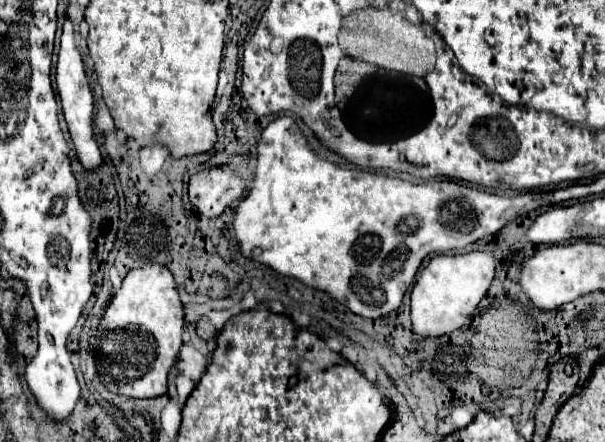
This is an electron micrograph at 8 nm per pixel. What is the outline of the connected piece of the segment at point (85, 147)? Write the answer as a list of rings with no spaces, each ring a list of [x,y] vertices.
[[[67,18],[63,24],[63,36],[61,36],[61,50],[59,50],[59,62],[57,62],[57,90],[61,96],[61,106],[63,106],[63,116],[67,120],[69,126],[69,134],[71,140],[75,144],[77,156],[81,160],[81,164],[85,168],[97,168],[101,164],[101,152],[99,152],[99,144],[95,140],[95,132],[93,132],[93,94],[83,70],[83,60],[81,54],[75,46],[75,34],[73,34],[73,24]]]

